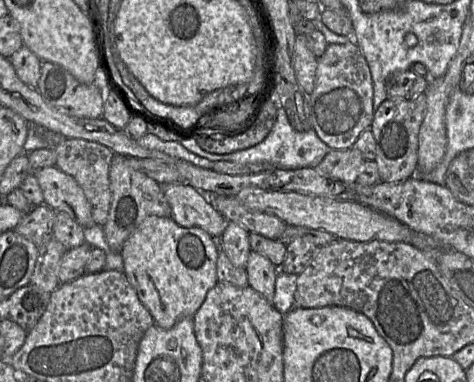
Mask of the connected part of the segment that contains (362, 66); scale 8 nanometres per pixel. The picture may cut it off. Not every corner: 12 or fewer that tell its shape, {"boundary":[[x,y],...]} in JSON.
{"boundary":[[355,42],[328,44],[309,95],[312,128],[351,148],[373,118]]}

